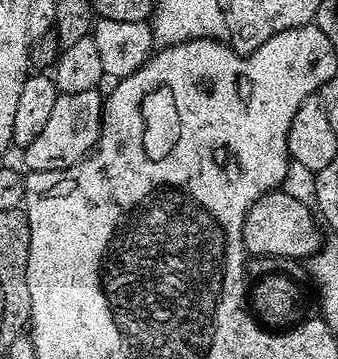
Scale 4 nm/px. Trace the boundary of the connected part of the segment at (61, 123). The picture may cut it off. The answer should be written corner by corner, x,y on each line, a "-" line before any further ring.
98,88
89,91
77,91
76,93
60,93
53,111
49,115
49,123
45,123
45,131
29,143
29,147
22,150
21,156
28,166
28,170
44,173
45,171
57,171
73,167
78,161
82,161
88,153
92,152
95,144
99,141
99,133
103,130
103,107
105,104
104,94

